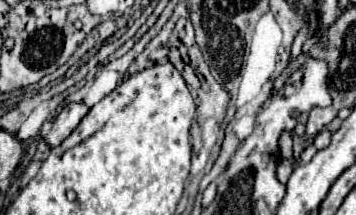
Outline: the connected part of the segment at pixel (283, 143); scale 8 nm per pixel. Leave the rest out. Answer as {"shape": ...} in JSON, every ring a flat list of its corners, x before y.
{"shape":[[282,132,278,144,280,144,280,152,282,152,282,156,288,158,290,162,294,162,294,158,292,158,292,136,290,136,288,132]]}

